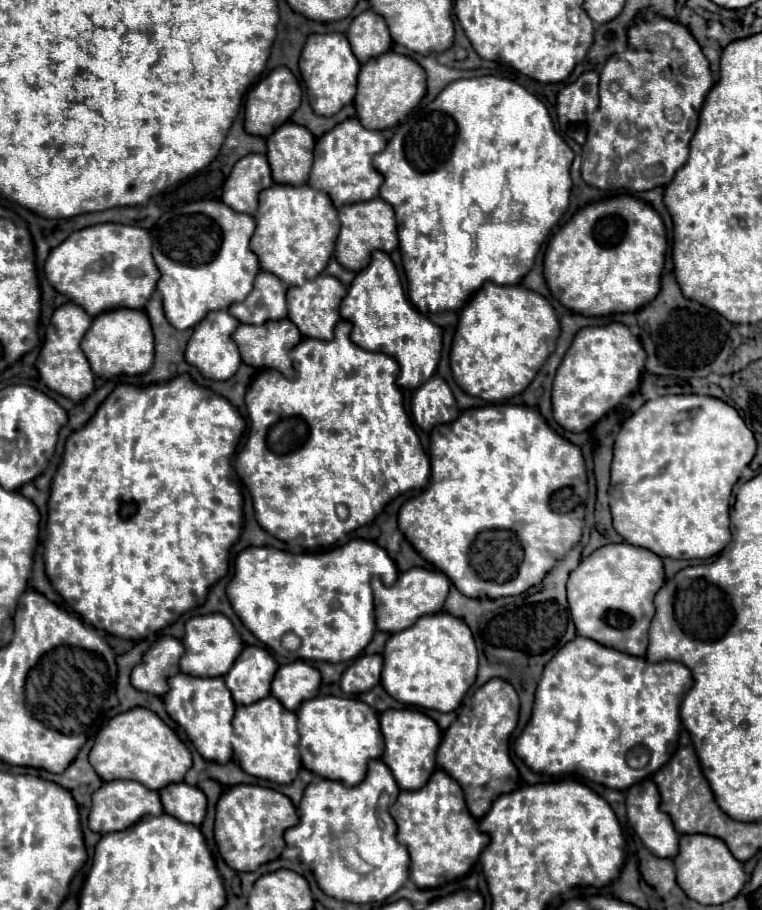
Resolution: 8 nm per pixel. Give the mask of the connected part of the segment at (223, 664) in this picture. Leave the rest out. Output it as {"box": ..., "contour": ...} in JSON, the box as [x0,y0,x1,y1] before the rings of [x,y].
{"box":[180,613,244,677],"contour":[[[208,613],[192,617],[186,623],[186,633],[182,637],[182,643],[186,647],[186,653],[180,659],[180,671],[190,673],[194,677],[220,677],[230,671],[230,665],[234,665],[238,653],[244,649],[244,643],[240,635],[236,633],[230,619],[222,613]]]}

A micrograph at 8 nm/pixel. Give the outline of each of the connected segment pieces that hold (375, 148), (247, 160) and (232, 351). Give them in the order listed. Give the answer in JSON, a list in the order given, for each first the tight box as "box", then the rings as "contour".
[{"box":[310,117,386,207],"contour":[[[350,117],[338,123],[334,129],[324,133],[316,141],[314,149],[314,165],[310,171],[310,185],[314,189],[322,189],[330,193],[334,207],[354,203],[354,201],[368,201],[370,197],[378,195],[378,189],[384,181],[384,175],[374,169],[372,157],[386,147],[386,137],[382,131],[366,129],[356,117]]]},{"box":[222,153,272,215],"contour":[[[250,153],[232,167],[222,189],[222,201],[238,213],[254,215],[258,193],[272,183],[268,159],[262,153]]]},{"box":[186,309,242,381],"contour":[[[224,309],[222,311],[210,311],[194,327],[194,333],[192,333],[192,337],[188,341],[188,347],[186,347],[186,361],[190,365],[194,365],[208,379],[218,379],[218,381],[230,379],[242,363],[238,347],[232,339],[232,333],[234,333],[236,327],[238,327],[238,319],[234,319],[228,311],[224,311]]]}]

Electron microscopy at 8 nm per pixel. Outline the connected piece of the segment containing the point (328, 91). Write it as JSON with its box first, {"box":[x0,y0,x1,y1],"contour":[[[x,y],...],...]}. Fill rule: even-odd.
{"box":[300,33,360,117],"contour":[[[314,33],[306,39],[300,57],[300,73],[308,89],[310,105],[316,115],[330,117],[354,99],[358,71],[360,71],[360,63],[354,57],[348,37],[344,33]]]}

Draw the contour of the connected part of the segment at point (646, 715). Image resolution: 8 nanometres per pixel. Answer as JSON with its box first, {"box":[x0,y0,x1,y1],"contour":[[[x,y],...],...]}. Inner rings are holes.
{"box":[514,635,692,791],"contour":[[[576,635],[574,641],[568,641],[552,659],[550,663],[546,663],[546,669],[542,673],[542,679],[538,681],[538,689],[536,689],[536,701],[534,701],[534,709],[532,709],[532,717],[528,721],[528,725],[524,727],[522,735],[516,739],[514,743],[514,753],[536,773],[546,773],[546,775],[584,775],[584,779],[594,781],[594,783],[602,783],[610,789],[618,789],[624,791],[630,785],[650,777],[652,773],[656,773],[676,751],[676,743],[678,743],[678,731],[680,731],[680,703],[684,699],[684,695],[688,693],[688,689],[692,687],[692,673],[690,669],[686,669],[686,665],[678,663],[678,661],[660,661],[660,663],[646,663],[642,657],[634,657],[628,653],[622,653],[618,649],[612,647],[604,647],[600,643],[596,643],[594,639]],[[636,747],[644,747],[650,753],[650,761],[644,767],[632,767],[628,763],[628,755],[636,749]]]}

